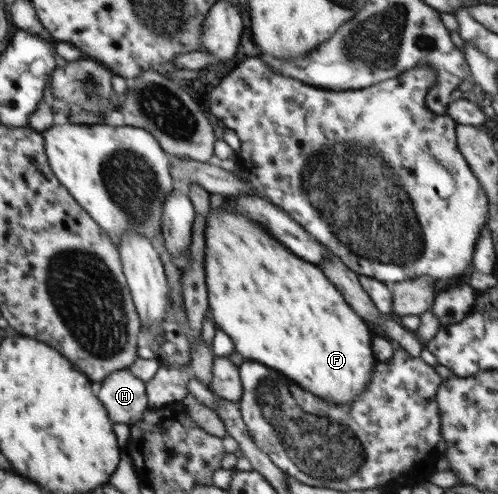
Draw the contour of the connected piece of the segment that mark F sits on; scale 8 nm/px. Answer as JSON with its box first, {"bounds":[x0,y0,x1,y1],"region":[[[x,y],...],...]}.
{"bounds":[204,194,376,405],"region":[[[212,194],[210,198],[204,265],[208,311],[214,323],[230,337],[235,350],[246,360],[280,371],[332,405],[355,401],[367,389],[376,362],[372,353],[374,336],[367,322],[352,310],[316,264],[306,263],[287,247],[284,249],[284,244],[268,235],[263,225],[239,213],[228,196]]]}

